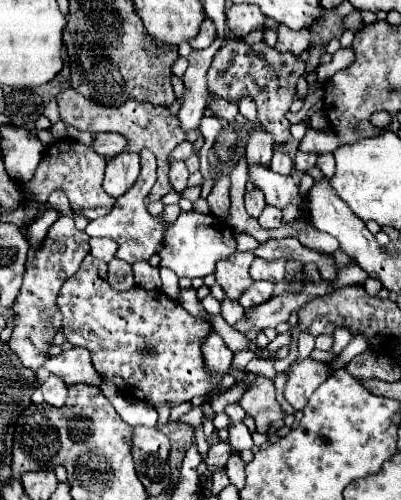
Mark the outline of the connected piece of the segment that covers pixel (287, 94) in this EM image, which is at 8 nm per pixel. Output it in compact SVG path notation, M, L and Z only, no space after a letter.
M229 40L215 54L207 80L209 80L209 90L225 100L237 102L241 96L253 96L259 106L257 118L261 126L273 134L277 144L287 144L291 140L291 132L289 132L291 124L287 120L287 112L297 94L297 80L303 74L305 74L305 62L297 60L295 56L287 56L287 54L281 56L281 52L265 46L263 42L251 48L243 40Z

